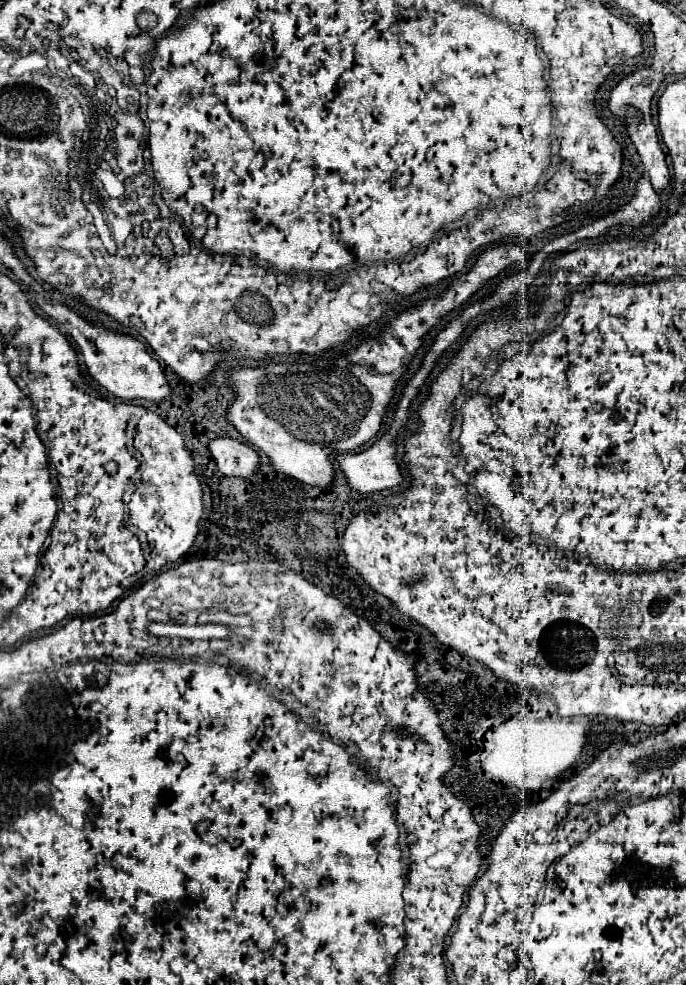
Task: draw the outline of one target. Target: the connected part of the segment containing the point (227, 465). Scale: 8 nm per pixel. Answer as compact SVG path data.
M218 437L208 443L208 453L224 475L252 477L258 469L258 453L238 439Z

